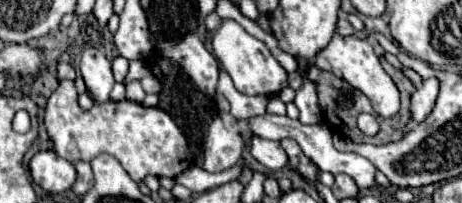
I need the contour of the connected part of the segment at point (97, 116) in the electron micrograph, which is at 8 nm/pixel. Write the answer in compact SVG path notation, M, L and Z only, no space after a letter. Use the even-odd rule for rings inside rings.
M63 79L47 101L45 107L45 129L53 141L53 151L71 161L91 161L101 153L109 153L121 161L125 171L137 183L143 183L147 175L155 177L177 177L181 171L193 165L187 149L187 139L177 123L159 107L145 107L141 103L123 99L107 101L83 111L77 101L77 89L71 79Z

